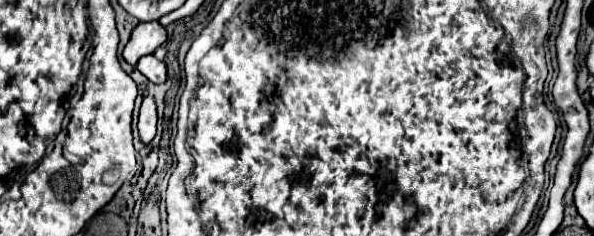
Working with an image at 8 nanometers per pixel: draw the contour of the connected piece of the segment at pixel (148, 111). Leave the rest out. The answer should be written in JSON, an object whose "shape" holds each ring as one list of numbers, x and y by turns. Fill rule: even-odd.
{"shape":[[148,94,140,106,140,118,138,118,138,132,144,144,152,142,156,136,156,104,152,94]]}

